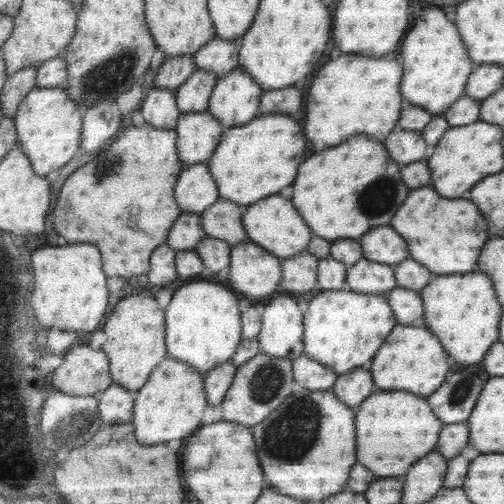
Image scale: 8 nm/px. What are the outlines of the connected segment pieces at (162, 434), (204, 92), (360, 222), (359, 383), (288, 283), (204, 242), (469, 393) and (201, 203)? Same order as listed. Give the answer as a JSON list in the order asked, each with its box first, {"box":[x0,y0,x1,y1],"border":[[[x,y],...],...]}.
[{"box":[131,358,207,444],"border":[[[166,358],[137,391],[131,424],[136,440],[142,444],[164,444],[190,436],[202,427],[200,419],[207,405],[204,375],[174,358]]]},{"box":[175,69,217,113],"border":[[[197,69],[175,91],[177,107],[181,113],[201,113],[207,106],[217,83],[215,74]]]},{"box":[290,135,411,242],"border":[[[364,135],[350,137],[350,140],[345,140],[340,146],[334,146],[310,156],[298,168],[298,176],[292,184],[294,193],[290,200],[317,237],[330,242],[340,239],[358,241],[361,235],[366,234],[370,229],[390,224],[394,212],[398,210],[398,206],[402,206],[402,202],[411,191],[402,182],[401,167],[390,160],[383,142],[369,139]]]},{"box":[332,369,376,412],"border":[[[354,369],[347,374],[337,376],[332,386],[334,394],[355,412],[360,403],[365,401],[376,388],[372,381],[372,374],[368,370]]]},{"box":[274,250,319,296],"border":[[[307,250],[282,260],[282,278],[274,296],[308,293],[316,288],[319,258]]]},{"box":[194,236,231,286],"border":[[[206,236],[194,248],[205,266],[205,273],[226,286],[229,275],[231,246],[227,242]]]},{"box":[426,372,484,425],"border":[[[454,372],[426,400],[444,425],[461,423],[470,417],[484,384],[472,372]]]},{"box":[174,164,219,215],"border":[[[205,164],[185,167],[176,181],[174,194],[182,213],[197,215],[219,199],[215,180]]]}]

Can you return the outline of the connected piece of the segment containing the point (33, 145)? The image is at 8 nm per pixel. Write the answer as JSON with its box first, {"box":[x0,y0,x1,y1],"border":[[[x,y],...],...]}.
{"box":[12,86,83,177],"border":[[[64,86],[35,87],[22,99],[12,118],[18,135],[17,142],[39,177],[46,177],[50,171],[62,168],[80,150],[83,115],[80,104],[70,98]]]}

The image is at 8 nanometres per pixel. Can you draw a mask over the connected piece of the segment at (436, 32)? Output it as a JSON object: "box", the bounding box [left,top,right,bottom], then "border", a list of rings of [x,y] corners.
{"box":[396,8,475,115],"border":[[[438,8],[422,12],[422,18],[403,36],[396,54],[400,54],[403,66],[400,94],[405,105],[423,108],[433,115],[442,115],[465,94],[468,77],[475,67],[455,22],[448,20]]]}

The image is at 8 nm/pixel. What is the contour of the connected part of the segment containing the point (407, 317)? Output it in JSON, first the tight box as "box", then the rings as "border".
{"box":[386,286,424,326],"border":[[[397,286],[386,295],[398,325],[412,326],[423,319],[424,305],[417,291]]]}

